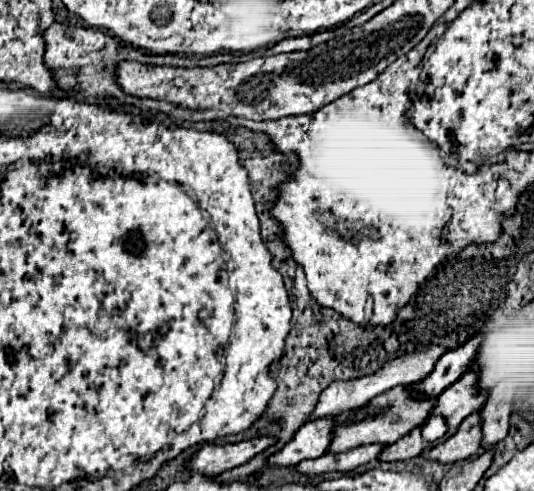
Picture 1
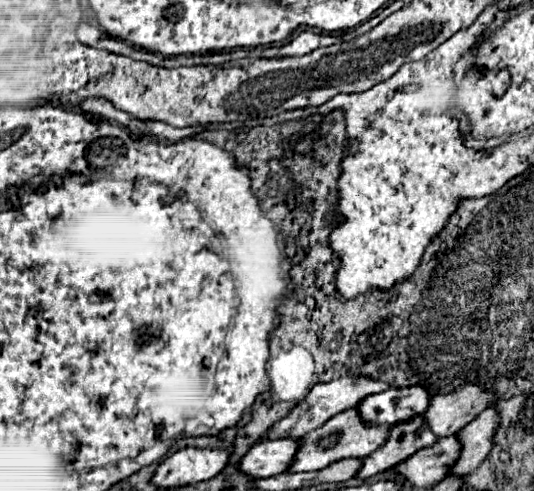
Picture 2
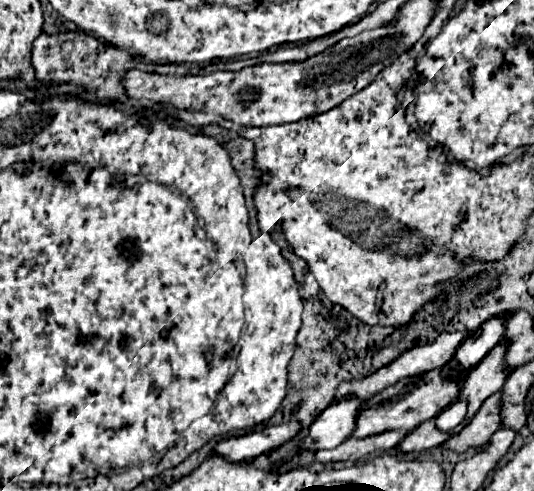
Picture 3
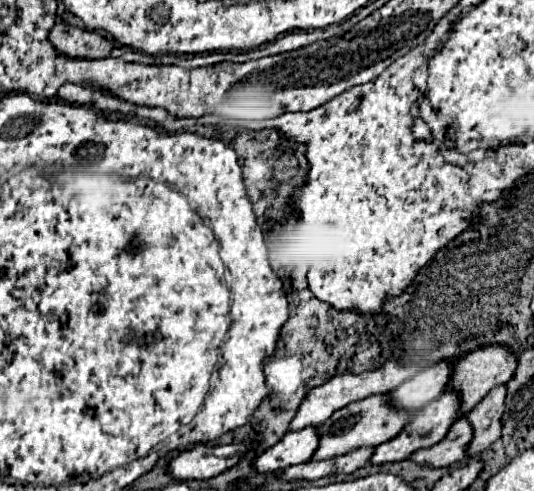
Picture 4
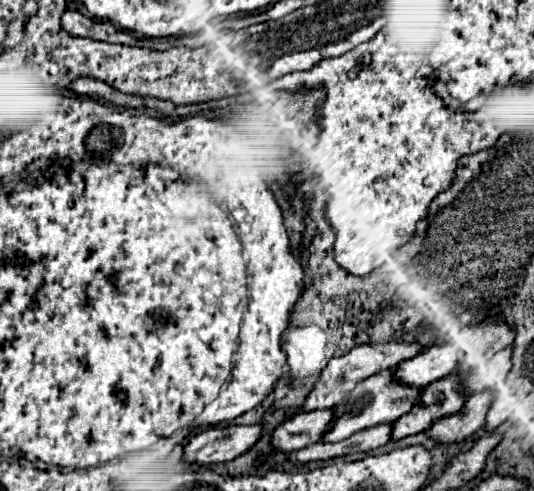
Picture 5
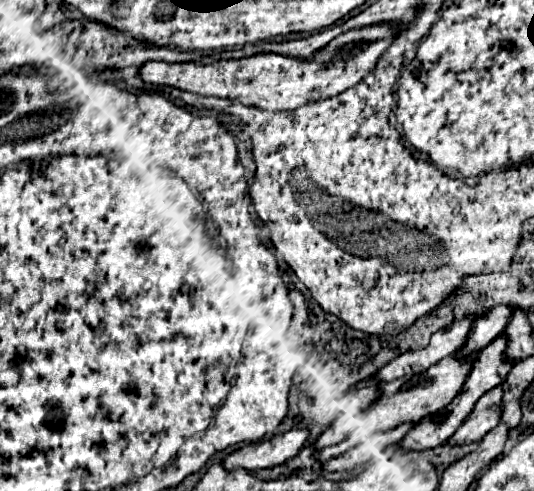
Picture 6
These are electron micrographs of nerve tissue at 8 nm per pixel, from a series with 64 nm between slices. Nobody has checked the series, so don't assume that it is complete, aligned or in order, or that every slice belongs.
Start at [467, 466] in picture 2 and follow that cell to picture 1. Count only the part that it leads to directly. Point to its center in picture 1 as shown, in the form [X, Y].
[495, 415]

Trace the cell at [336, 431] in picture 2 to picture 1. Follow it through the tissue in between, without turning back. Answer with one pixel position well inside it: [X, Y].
[384, 420]

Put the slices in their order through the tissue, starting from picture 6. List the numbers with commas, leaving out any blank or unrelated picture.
6, 3, 1, 4, 5, 2

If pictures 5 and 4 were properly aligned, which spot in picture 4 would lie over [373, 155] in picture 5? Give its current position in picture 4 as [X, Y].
[367, 195]

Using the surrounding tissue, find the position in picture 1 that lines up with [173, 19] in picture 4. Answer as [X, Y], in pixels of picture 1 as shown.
[173, 19]

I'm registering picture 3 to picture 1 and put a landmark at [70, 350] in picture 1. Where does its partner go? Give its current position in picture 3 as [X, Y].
[62, 358]

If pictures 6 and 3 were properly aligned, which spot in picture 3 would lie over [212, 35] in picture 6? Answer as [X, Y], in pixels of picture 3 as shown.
[209, 48]

